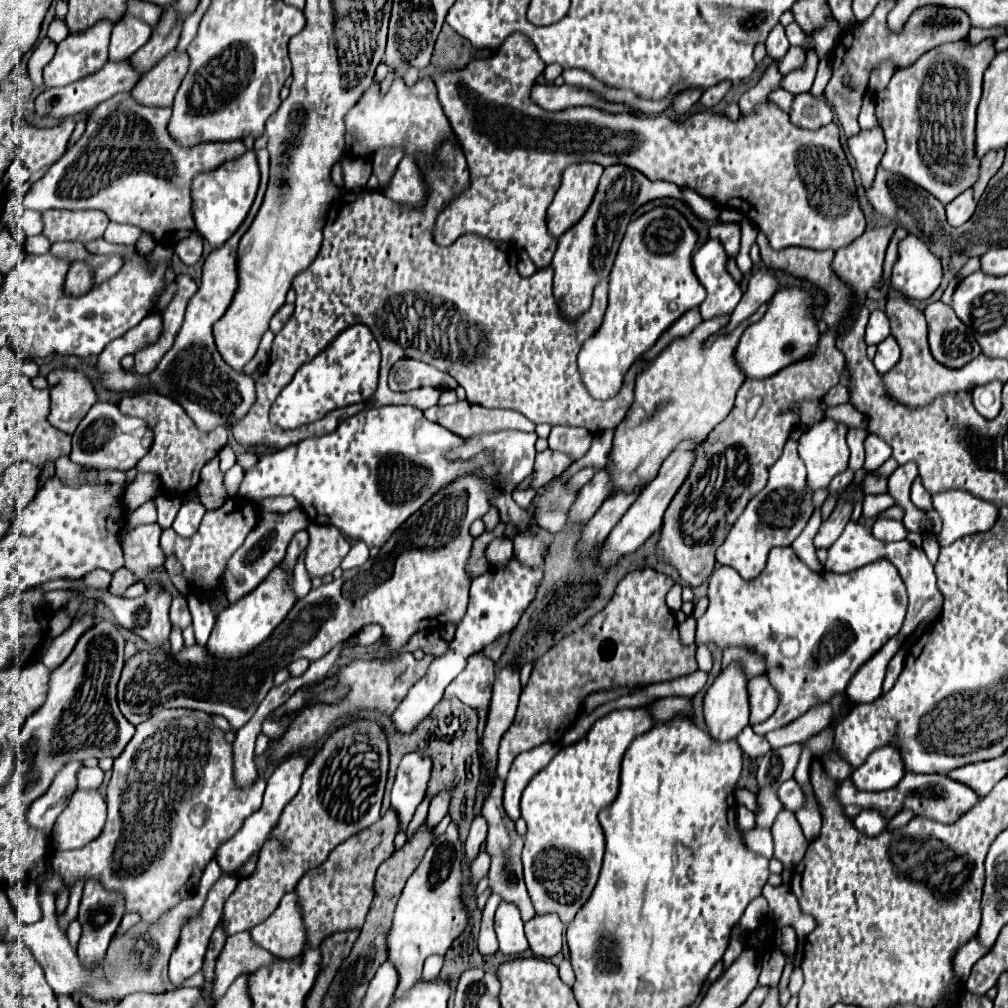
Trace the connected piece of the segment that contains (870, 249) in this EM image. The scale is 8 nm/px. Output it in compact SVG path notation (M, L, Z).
M890 221L886 227L868 229L854 243L836 251L834 271L854 289L854 297L858 301L864 301L866 291L882 277L886 247L896 227L898 223Z

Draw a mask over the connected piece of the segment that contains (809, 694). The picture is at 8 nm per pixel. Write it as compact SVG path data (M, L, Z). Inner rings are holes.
M776 547L768 555L766 569L752 581L744 581L732 567L718 567L708 583L710 605L698 619L696 645L714 643L720 649L730 645L746 645L766 657L766 675L780 693L780 705L770 719L752 727L758 735L766 735L772 729L792 723L812 707L826 703L834 695L842 693L852 675L864 665L876 651L880 651L888 639L898 635L906 617L908 595L898 571L888 561L876 561L856 571L838 575L828 571L810 571L790 547Z

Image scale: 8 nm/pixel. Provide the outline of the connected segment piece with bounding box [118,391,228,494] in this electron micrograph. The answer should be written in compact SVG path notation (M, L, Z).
M142 391L132 397L124 397L120 401L120 411L130 417L140 417L144 419L152 429L154 429L154 445L152 449L140 459L136 469L140 473L152 471L160 475L160 481L166 491L176 494L185 494L190 489L196 488L200 481L200 471L204 463L208 463L224 445L226 445L226 429L216 427L210 433L200 431L194 421L186 415L180 403L174 399L160 395L156 391Z

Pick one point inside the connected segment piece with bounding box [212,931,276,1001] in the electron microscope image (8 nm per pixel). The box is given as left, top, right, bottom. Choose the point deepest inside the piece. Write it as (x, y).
(240, 954)

